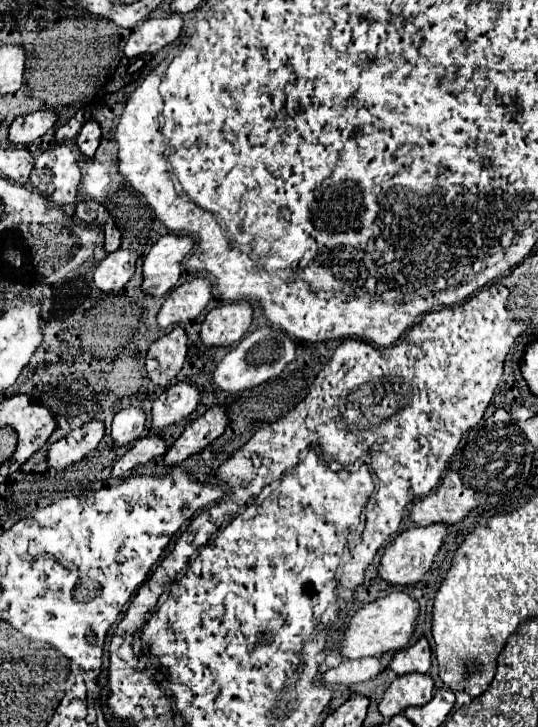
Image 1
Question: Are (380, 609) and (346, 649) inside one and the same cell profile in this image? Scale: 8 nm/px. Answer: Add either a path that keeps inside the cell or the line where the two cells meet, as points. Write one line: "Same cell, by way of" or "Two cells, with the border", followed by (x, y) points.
Same cell, by way of (363, 628)

